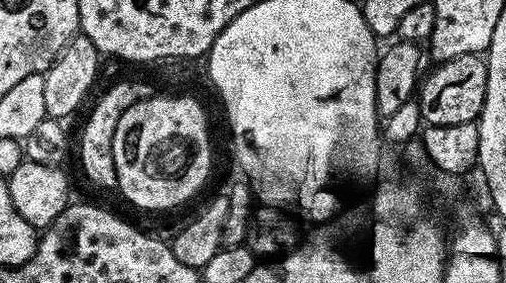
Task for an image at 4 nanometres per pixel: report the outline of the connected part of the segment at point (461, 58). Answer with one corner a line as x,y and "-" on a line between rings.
479,53
459,55
450,61
440,62
424,74
415,100
421,109
421,119
425,125
454,125
455,123
474,123
480,118
487,95
486,58

